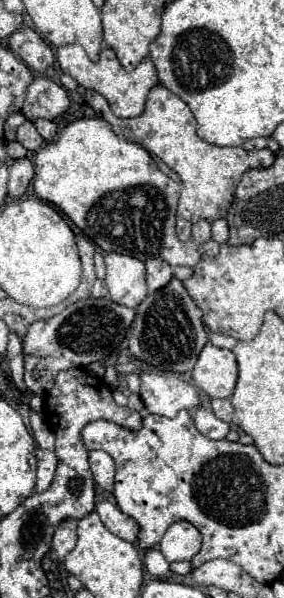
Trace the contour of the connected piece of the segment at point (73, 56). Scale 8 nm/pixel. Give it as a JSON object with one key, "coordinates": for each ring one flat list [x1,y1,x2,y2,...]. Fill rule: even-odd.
{"coordinates":[[77,43,73,45,61,45,55,49,57,53,57,61,61,65,61,69,65,73,69,73,73,79,77,79,79,85,83,85,85,89,93,89,97,93,101,93,109,105,111,105,111,111,117,115,117,117,137,117,141,115,141,111,145,109,145,99,147,99,147,93,151,87,155,87,159,83,157,79,157,69,153,65,153,61,147,57,139,63,139,67,135,67,133,71,127,71,113,49,101,49,101,55,97,61,91,61,89,55,85,53,85,49]]}

